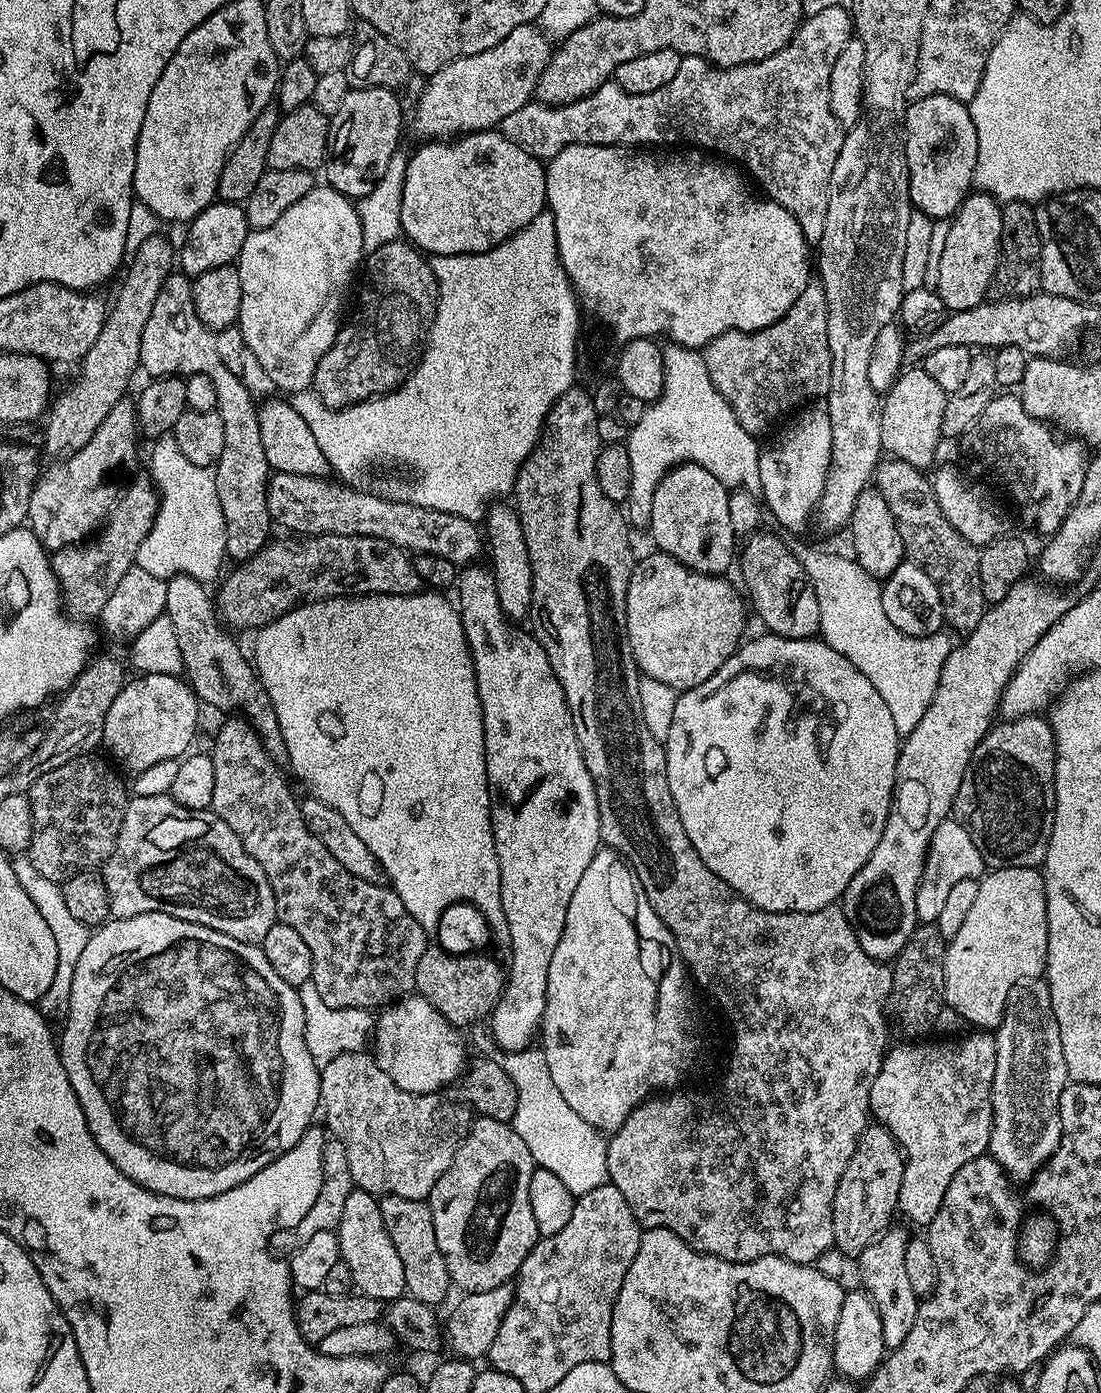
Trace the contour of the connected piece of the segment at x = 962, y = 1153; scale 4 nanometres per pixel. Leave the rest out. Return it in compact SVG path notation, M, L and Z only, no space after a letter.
M972 1030L969 1036L961 1040L936 1040L933 1044L928 1042L904 1042L897 1048L889 1047L884 1053L884 1060L880 1063L878 1074L874 1078L874 1086L870 1086L868 1111L875 1123L881 1124L896 1139L904 1153L904 1173L902 1174L902 1190L898 1194L898 1212L905 1216L912 1224L926 1226L934 1222L934 1214L938 1214L938 1206L942 1206L942 1198L946 1198L946 1190L950 1190L950 1182L966 1162L974 1162L974 1158L985 1155L992 1133L992 1087L994 1086L994 1070L996 1069L996 1037L988 1030Z

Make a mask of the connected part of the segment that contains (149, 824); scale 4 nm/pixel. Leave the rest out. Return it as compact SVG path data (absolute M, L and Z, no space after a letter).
M168 794L133 795L129 799L122 818L122 830L118 830L114 850L102 865L102 875L110 898L110 916L114 920L161 912L213 928L243 944L257 946L263 945L266 930L277 923L270 882L262 866L258 866L253 856L246 854L246 846L242 846L238 834L234 834L234 830L230 830L215 812L190 810L174 802Z

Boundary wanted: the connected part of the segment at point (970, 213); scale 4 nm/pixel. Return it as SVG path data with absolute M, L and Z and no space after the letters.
M973 191L965 196L963 204L949 223L946 246L942 258L934 262L934 291L942 298L949 313L970 310L984 303L992 287L994 270L1000 261L1002 238L1001 205L987 192Z

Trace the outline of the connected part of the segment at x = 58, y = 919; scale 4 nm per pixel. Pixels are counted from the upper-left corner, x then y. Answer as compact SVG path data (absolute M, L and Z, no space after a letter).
M20 854L13 859L14 874L18 874L18 882L22 882L22 890L30 894L30 902L38 906L38 914L42 914L46 926L50 926L50 934L54 934L54 943L58 945L58 970L54 970L54 982L46 989L46 994L38 1001L38 1007L45 1020L63 1022L68 1019L70 1010L70 986L74 986L74 966L78 966L78 958L82 958L82 950L86 950L86 942L90 935L89 925L78 922L74 914L66 906L66 898L62 898L60 884L55 880L38 874L27 855Z

